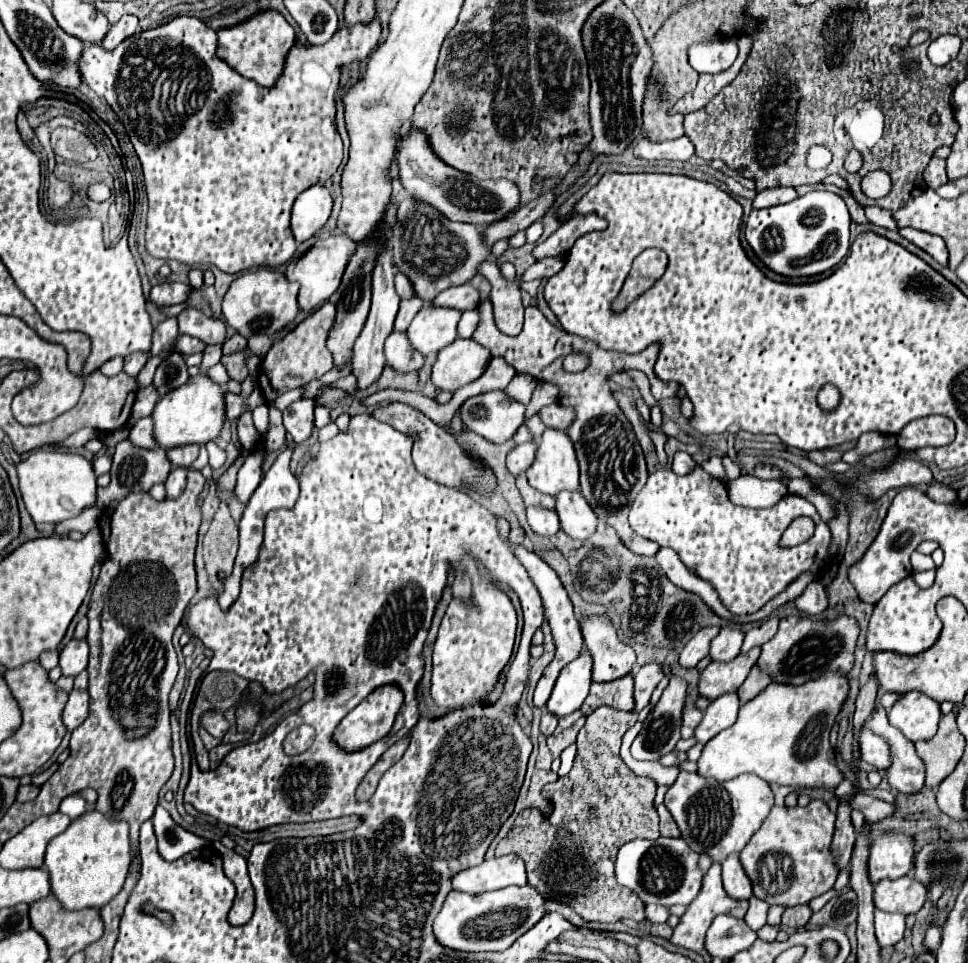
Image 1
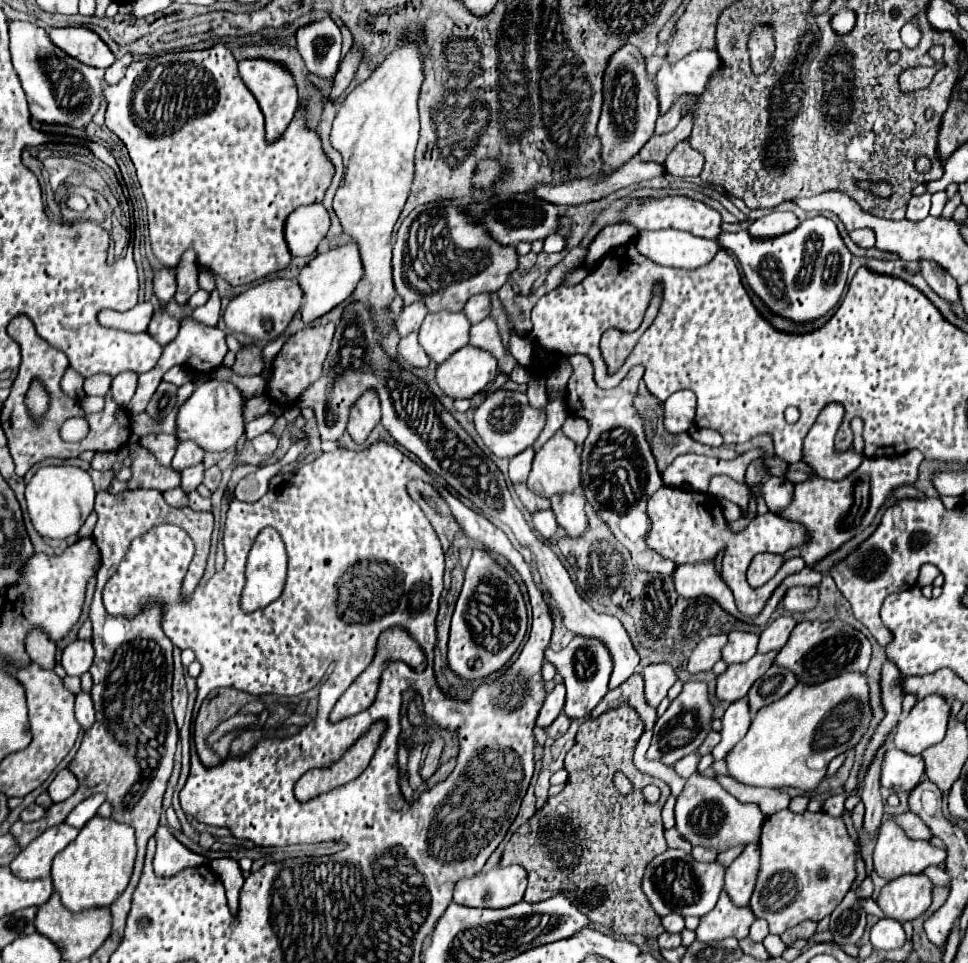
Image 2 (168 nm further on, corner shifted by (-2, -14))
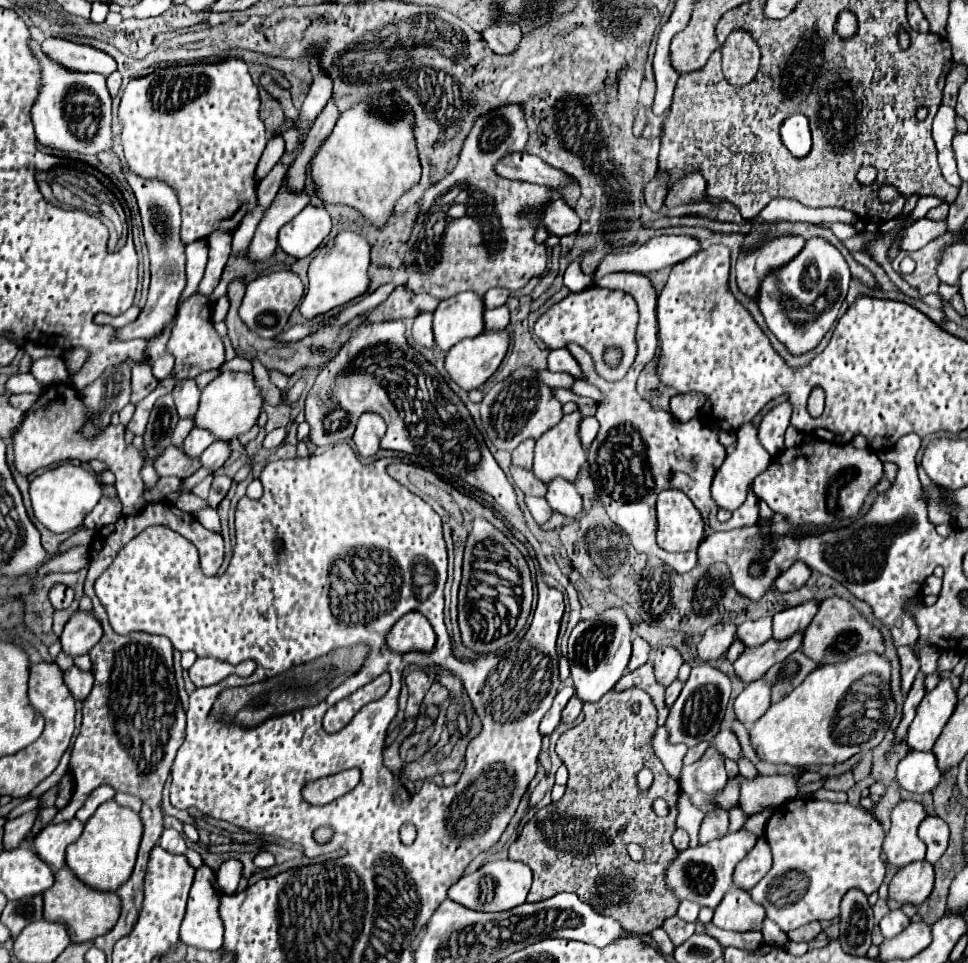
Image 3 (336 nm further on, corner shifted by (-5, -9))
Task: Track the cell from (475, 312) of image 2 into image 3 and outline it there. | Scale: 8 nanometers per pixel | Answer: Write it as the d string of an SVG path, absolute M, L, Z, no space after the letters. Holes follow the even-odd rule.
M492 288L492 290L488 290L488 292L484 294L484 304L486 304L486 308L496 308L496 306L506 304L508 296L510 296L510 290Z

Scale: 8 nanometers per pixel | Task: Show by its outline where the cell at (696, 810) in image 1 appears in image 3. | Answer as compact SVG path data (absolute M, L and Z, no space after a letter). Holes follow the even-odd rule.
M710 746L698 762L684 766L680 774L682 790L704 814L708 814L710 810L718 810L710 800L718 790L724 788L726 780L728 776L724 770L724 756Z

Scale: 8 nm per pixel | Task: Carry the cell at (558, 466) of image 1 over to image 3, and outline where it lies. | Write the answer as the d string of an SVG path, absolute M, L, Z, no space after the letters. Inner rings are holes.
M578 410L566 414L554 428L536 440L534 474L542 482L550 482L558 476L568 482L576 480L576 474L586 462L586 454L578 436L580 422L582 414Z

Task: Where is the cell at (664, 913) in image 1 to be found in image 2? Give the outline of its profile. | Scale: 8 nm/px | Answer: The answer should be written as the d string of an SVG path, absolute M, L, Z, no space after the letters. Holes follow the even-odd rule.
M671 913L671 915L663 917L663 919L661 919L661 925L663 925L665 931L669 931L669 933L681 933L683 927L685 927L683 917L677 915L677 913Z

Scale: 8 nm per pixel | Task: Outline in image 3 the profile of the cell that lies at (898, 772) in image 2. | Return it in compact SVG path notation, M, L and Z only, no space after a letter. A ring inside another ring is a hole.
M908 752L906 758L900 760L898 764L898 784L900 788L914 792L914 794L926 794L932 792L940 780L942 772L936 764L936 756L932 752Z

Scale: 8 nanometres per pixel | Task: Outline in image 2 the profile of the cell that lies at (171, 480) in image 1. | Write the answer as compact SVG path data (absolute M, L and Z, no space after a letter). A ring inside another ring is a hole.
M201 463L195 465L195 467L185 469L185 471L181 473L181 489L183 489L185 493L197 489L197 487L201 485L201 481L203 481L203 471L205 471L205 469L203 469Z

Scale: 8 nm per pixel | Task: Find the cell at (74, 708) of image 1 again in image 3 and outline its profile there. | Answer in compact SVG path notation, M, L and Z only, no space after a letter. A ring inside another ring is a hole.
M72 666L70 670L64 670L62 674L64 674L64 682L68 690L72 692L72 696L82 702L92 690L92 684L94 684L92 672L82 672L78 666Z

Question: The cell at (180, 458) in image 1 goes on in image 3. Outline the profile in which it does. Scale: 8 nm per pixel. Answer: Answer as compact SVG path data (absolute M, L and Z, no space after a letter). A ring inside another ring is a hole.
M194 428L194 430L188 434L188 438L184 440L182 450L184 450L188 456L198 458L212 442L214 442L214 434L212 434L212 432L208 432L208 430L204 430L204 428Z

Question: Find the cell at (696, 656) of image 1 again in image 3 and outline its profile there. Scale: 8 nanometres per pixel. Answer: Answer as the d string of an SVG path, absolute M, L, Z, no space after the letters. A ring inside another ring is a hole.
M720 624L712 626L712 630L706 630L700 644L698 644L698 658L700 660L716 660L720 658L730 644L736 638L736 626L734 624Z

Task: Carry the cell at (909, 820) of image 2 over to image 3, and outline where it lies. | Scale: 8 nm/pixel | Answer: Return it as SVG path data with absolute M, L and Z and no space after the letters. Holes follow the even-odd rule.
M928 816L920 828L918 828L918 836L924 840L928 852L926 852L926 860L930 864L934 864L936 860L940 860L940 856L946 852L946 846L948 846L948 838L950 838L950 832L948 832L948 824L938 818L938 816Z

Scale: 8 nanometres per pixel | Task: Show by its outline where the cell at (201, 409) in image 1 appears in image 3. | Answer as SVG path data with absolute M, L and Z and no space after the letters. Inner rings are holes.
M222 372L218 378L214 378L200 396L200 408L194 416L196 426L210 430L216 438L222 440L232 440L238 438L240 434L248 432L262 410L262 394L254 384L252 372Z

